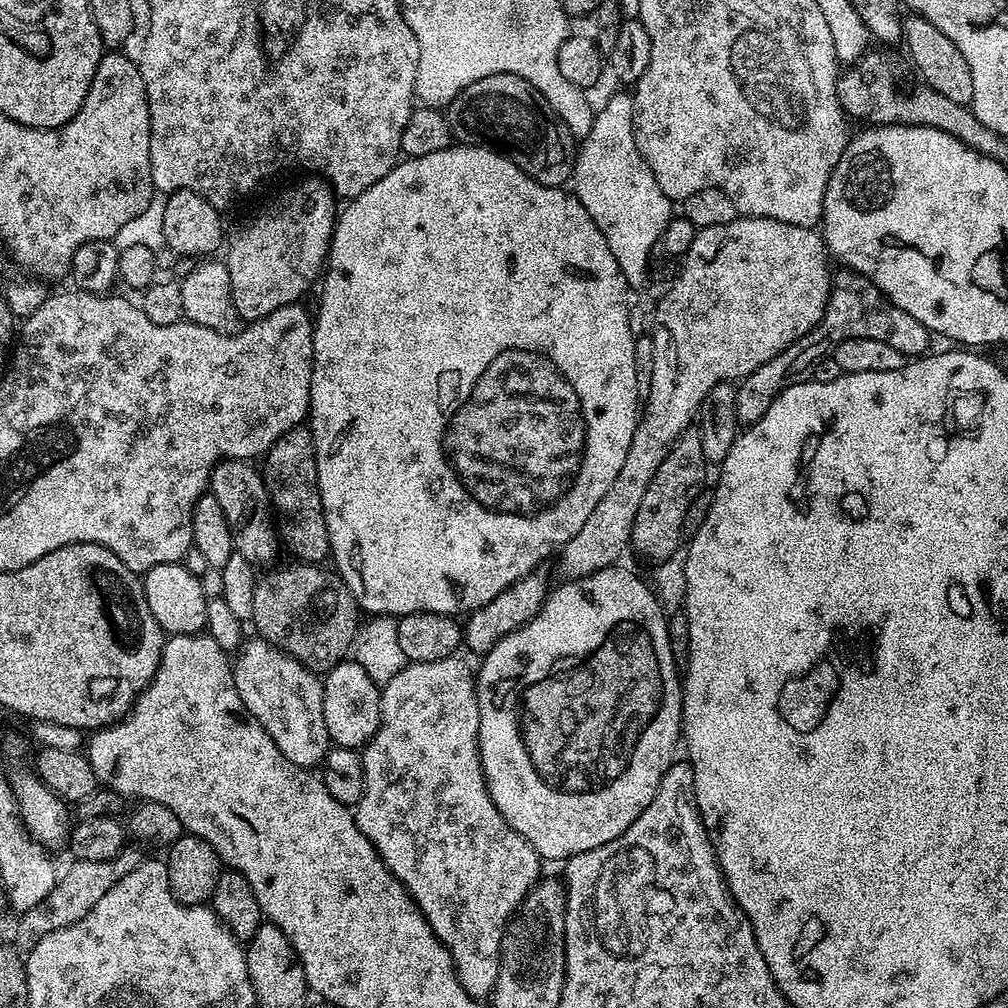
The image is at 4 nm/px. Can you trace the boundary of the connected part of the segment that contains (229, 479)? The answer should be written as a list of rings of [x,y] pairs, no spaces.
[[[221,459],[212,471],[210,494],[218,498],[218,506],[222,506],[226,522],[234,526],[235,551],[242,553],[250,563],[257,566],[271,565],[271,560],[282,552],[282,540],[274,523],[274,509],[268,498],[264,477],[252,467],[247,460]]]

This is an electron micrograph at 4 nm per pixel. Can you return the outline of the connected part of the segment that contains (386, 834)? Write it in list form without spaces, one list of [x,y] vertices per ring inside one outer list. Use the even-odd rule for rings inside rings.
[[[449,658],[438,662],[418,662],[417,664],[408,662],[394,678],[390,678],[382,685],[380,725],[371,740],[362,749],[364,793],[354,806],[354,815],[360,832],[366,834],[366,838],[370,838],[370,842],[375,846],[376,853],[382,858],[382,862],[392,871],[394,878],[398,878],[398,882],[402,882],[402,886],[407,888],[420,913],[424,915],[426,922],[434,930],[434,934],[452,955],[452,962],[456,965],[456,972],[460,975],[460,983],[471,996],[488,998],[493,995],[500,975],[500,955],[502,954],[504,932],[507,931],[512,917],[519,913],[529,892],[541,879],[542,861],[534,850],[534,846],[530,846],[530,842],[526,842],[526,838],[522,838],[522,834],[518,834],[518,830],[514,830],[506,822],[506,818],[502,818],[498,806],[494,806],[494,802],[490,798],[490,790],[484,777],[478,746],[480,706],[476,697],[477,683],[474,679],[473,669],[468,669],[462,661],[456,659]]]

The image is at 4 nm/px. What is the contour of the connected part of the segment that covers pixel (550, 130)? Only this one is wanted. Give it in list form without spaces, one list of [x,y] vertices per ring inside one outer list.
[[[490,74],[490,78],[482,78],[466,90],[462,90],[446,106],[448,125],[452,131],[453,141],[461,144],[473,144],[479,148],[489,148],[506,158],[510,158],[530,178],[534,178],[542,186],[551,188],[564,188],[571,181],[572,171],[576,165],[576,153],[578,151],[578,140],[570,134],[566,122],[554,114],[554,110],[522,78],[514,74]]]

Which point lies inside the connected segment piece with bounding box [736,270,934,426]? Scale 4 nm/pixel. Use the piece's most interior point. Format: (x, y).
(856, 308)

